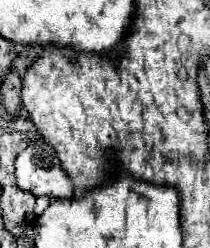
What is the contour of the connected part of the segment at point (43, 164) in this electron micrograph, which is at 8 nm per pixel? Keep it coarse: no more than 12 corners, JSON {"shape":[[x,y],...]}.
{"shape":[[34,141],[16,159],[20,189],[72,199],[52,149]]}

